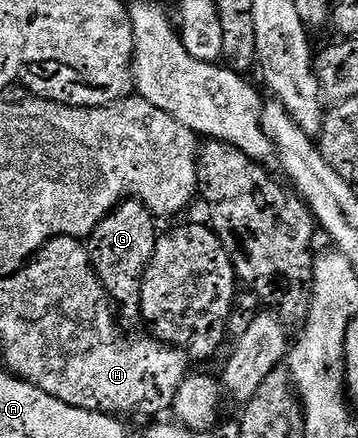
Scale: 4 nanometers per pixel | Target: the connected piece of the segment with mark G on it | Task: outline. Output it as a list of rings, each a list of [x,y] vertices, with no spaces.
[[[131,198],[123,201],[120,207],[113,208],[91,236],[87,237],[86,247],[92,257],[102,286],[108,291],[113,305],[118,309],[118,316],[125,325],[141,319],[140,303],[142,302],[143,275],[154,254],[158,237],[157,217],[141,200]]]

